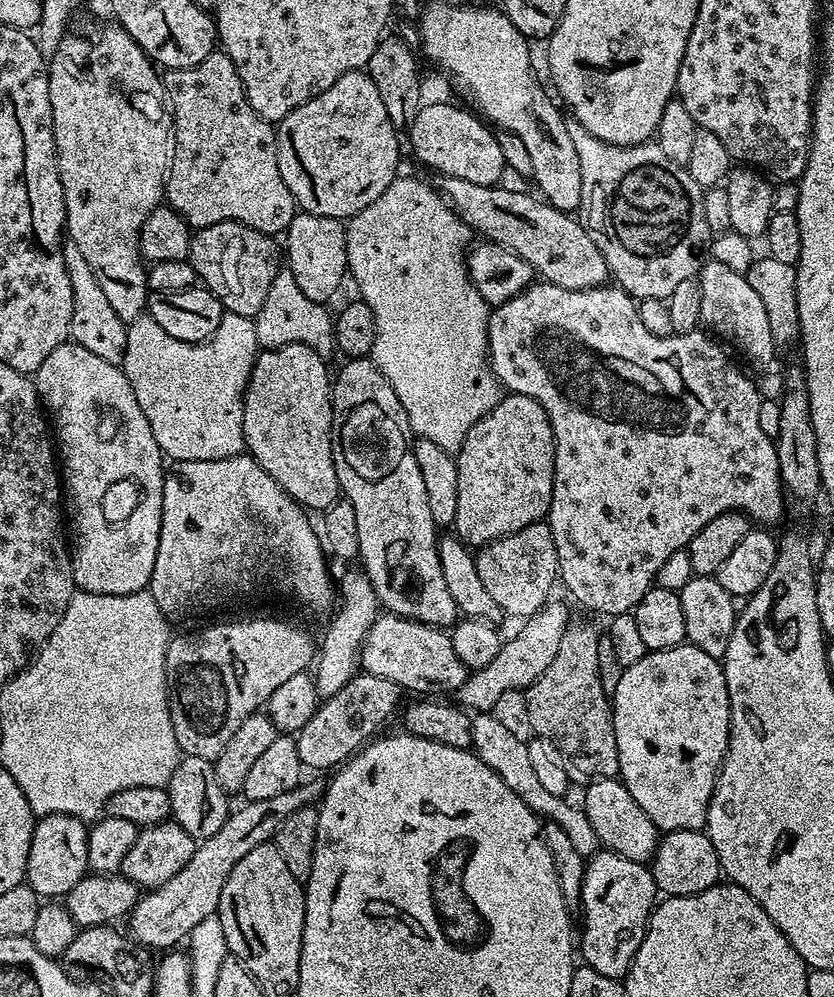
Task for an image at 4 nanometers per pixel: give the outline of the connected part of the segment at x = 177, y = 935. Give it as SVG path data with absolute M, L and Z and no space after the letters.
M302 782L294 790L286 790L286 794L278 794L274 798L262 798L261 800L249 800L241 803L241 808L229 811L226 822L218 834L199 841L186 866L170 878L160 888L148 890L141 895L128 915L126 924L129 924L129 935L141 947L152 950L168 950L176 944L187 939L194 926L202 922L204 918L215 915L219 911L222 898L222 886L226 886L226 878L254 846L262 846L269 843L275 837L278 826L286 822L294 810L315 805L321 799L321 785Z

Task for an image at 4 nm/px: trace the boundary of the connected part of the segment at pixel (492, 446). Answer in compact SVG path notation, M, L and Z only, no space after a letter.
M501 395L500 401L468 431L455 457L458 470L458 514L454 532L465 544L483 546L531 524L541 523L547 517L554 486L556 435L552 433L546 410L542 410L534 398Z

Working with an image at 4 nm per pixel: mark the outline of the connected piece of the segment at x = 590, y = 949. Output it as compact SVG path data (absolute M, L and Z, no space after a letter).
M600 850L587 861L585 880L581 892L582 917L584 929L578 932L578 952L584 955L583 963L587 967L598 970L598 974L606 974L606 978L623 981L632 969L638 946L642 946L642 938L648 929L648 920L652 909L658 903L658 889L652 877L651 867L630 862L630 858L622 858L622 854L614 854Z

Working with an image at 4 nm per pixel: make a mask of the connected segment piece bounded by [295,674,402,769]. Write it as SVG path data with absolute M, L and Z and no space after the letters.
M367 674L353 676L334 698L323 701L295 737L298 758L305 769L332 768L349 761L377 735L376 727L388 720L402 697L402 689L386 678Z

